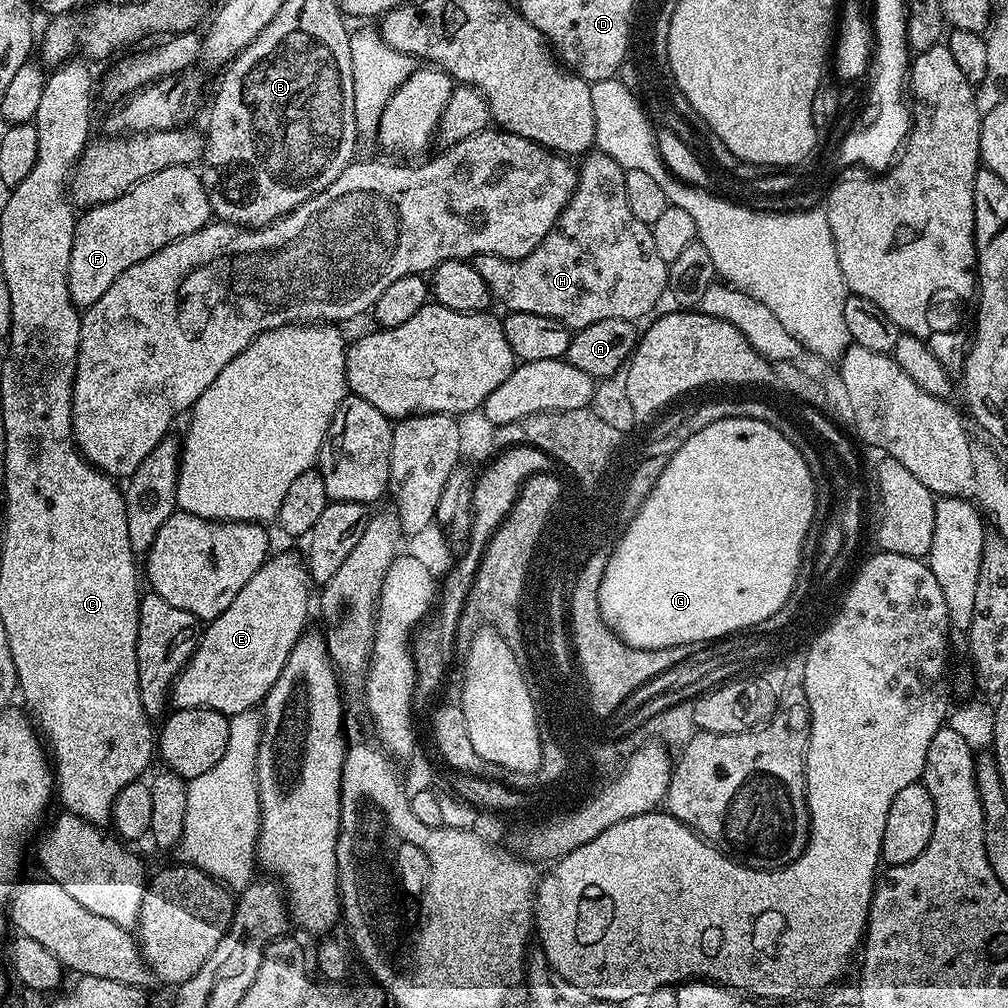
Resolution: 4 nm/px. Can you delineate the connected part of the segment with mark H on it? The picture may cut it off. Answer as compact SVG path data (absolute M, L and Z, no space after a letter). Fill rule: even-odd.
M592 150L583 157L581 164L578 164L576 173L576 188L572 192L568 204L562 210L562 214L557 218L556 224L546 234L546 238L539 246L528 256L523 256L520 260L507 260L501 256L478 256L475 257L474 266L478 274L482 274L482 282L486 282L488 291L492 293L492 299L498 305L501 304L504 310L508 312L525 312L526 314L542 314L555 320L561 320L570 330L585 328L594 322L602 322L602 318L622 318L623 320L639 321L639 316L644 316L660 300L660 295L665 295L668 286L668 265L662 262L662 257L658 254L657 248L654 247L654 238L649 225L638 222L634 218L634 213L630 210L630 202L626 202L626 186L624 185L624 173L626 169L614 158L610 158L605 152Z

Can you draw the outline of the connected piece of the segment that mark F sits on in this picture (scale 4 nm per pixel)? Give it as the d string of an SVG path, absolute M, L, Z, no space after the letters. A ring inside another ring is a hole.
M174 166L150 174L126 194L87 209L77 219L74 246L70 250L68 289L77 309L87 310L130 266L150 258L162 246L199 232L213 219L199 171L192 166Z

